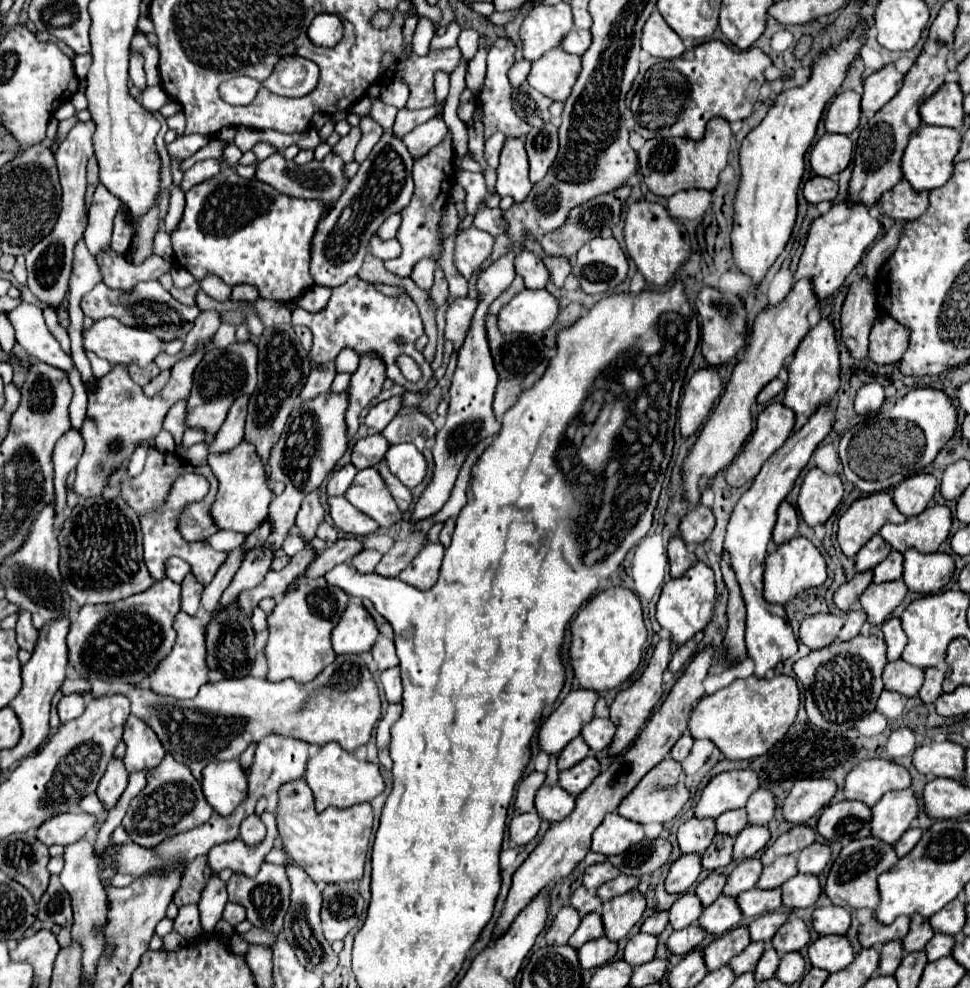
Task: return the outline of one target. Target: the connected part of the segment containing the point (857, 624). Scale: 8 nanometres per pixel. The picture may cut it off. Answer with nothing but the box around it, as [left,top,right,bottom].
[839,610,867,642]

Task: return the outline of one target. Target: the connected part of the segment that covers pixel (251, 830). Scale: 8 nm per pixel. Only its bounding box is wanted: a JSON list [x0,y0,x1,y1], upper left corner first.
[241,814,265,846]

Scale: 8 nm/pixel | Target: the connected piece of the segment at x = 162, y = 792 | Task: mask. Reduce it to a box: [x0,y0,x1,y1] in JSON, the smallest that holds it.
[123,756,213,846]

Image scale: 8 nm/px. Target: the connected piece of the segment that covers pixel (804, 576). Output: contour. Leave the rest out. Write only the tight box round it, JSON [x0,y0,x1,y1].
[763,536,825,604]

